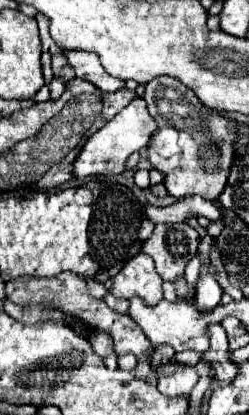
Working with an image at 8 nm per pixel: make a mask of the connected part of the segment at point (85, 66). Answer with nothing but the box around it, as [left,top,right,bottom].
[66,50,126,92]

